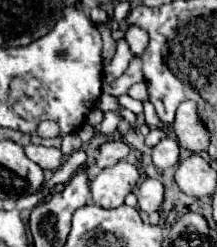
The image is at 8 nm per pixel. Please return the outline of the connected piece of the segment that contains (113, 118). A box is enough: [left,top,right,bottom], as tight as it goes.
[100,110,120,134]

